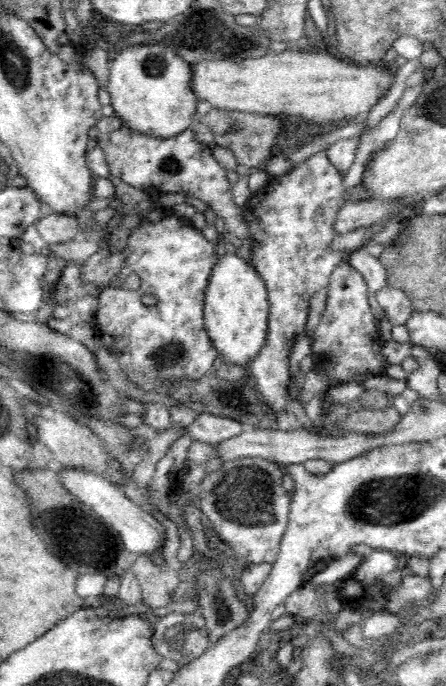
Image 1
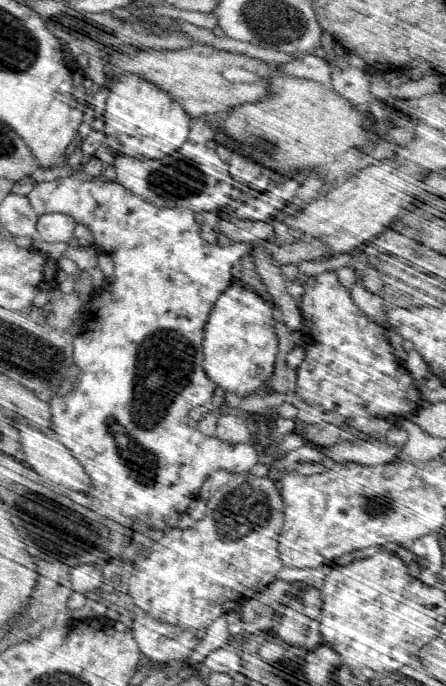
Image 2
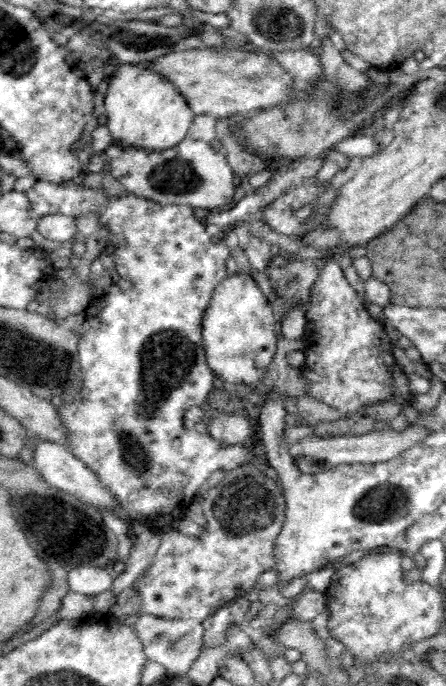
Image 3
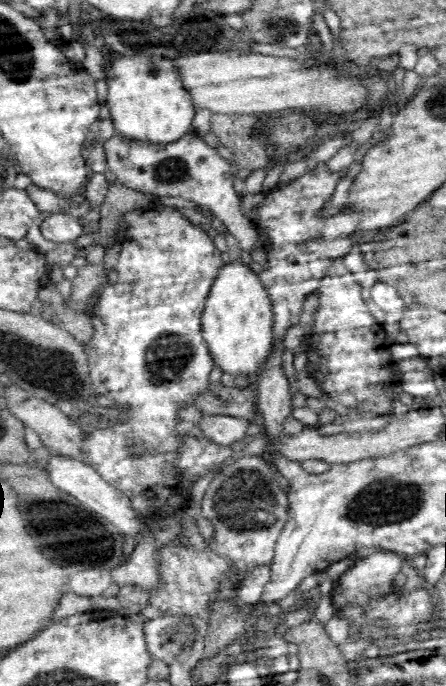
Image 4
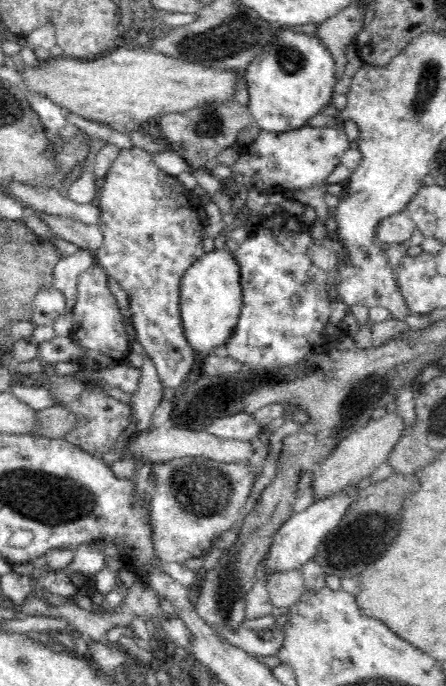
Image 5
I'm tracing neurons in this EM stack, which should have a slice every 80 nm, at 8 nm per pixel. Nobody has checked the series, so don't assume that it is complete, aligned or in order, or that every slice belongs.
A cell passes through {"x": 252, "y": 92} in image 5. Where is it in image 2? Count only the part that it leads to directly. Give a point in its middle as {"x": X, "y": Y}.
{"x": 141, "y": 122}

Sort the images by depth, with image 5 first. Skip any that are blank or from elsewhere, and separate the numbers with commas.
5, 1, 4, 3, 2

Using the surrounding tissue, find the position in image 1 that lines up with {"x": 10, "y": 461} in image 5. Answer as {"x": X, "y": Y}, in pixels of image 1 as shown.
{"x": 435, "y": 461}

